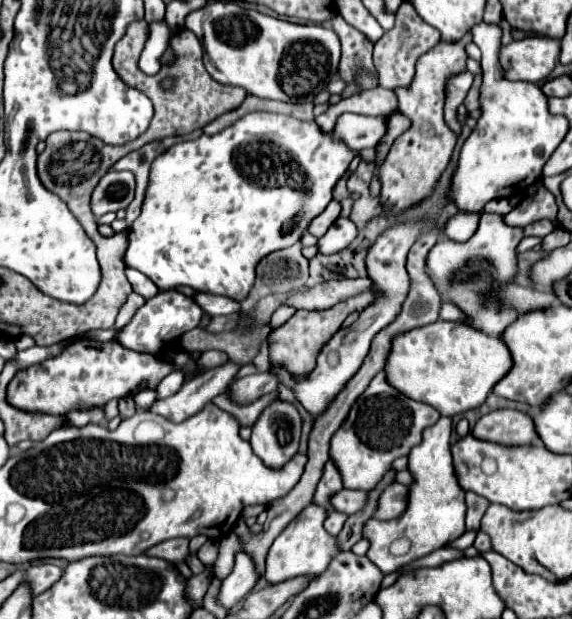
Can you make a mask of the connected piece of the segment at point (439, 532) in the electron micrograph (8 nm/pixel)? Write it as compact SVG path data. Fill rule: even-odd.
M441 417L435 425L427 427L423 433L423 441L409 453L409 471L415 477L415 483L409 491L409 505L407 513L401 515L397 521L377 521L371 519L365 525L363 537L369 539L371 547L367 551L367 557L371 563L375 563L381 573L389 575L399 571L401 567L449 545L457 537L465 533L465 491L461 489L453 465L451 465L451 417ZM407 537L411 541L411 549L395 557L391 555L389 547L395 539Z

